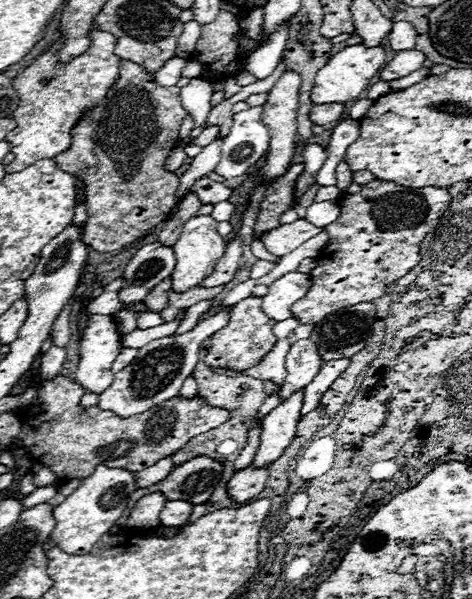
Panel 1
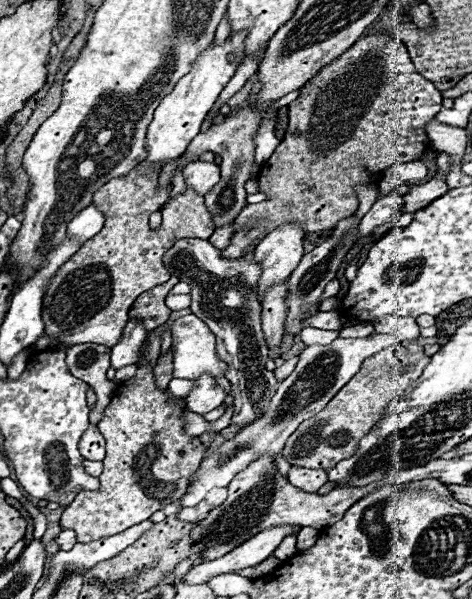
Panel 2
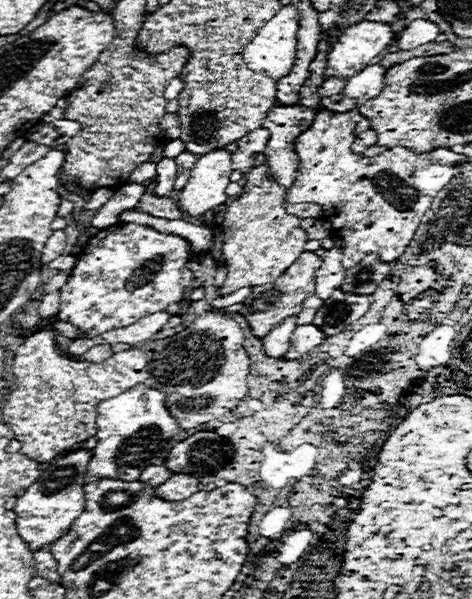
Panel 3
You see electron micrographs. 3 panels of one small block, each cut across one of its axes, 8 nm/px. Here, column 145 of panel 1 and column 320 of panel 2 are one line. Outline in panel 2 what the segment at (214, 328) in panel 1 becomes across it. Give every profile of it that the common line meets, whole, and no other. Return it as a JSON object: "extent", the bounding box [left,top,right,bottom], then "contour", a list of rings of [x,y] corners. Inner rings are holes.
{"extent":[176,334,398,508],"contour":[[[372,334],[368,338],[348,338],[348,340],[336,338],[328,346],[308,346],[300,354],[300,362],[296,364],[294,372],[284,382],[280,382],[274,398],[270,400],[268,410],[264,410],[264,414],[256,422],[242,428],[232,440],[226,440],[218,450],[210,452],[202,460],[200,468],[190,478],[190,486],[188,486],[186,494],[176,504],[188,506],[188,508],[196,506],[198,502],[202,502],[206,498],[206,494],[212,488],[226,488],[228,482],[256,458],[260,458],[264,454],[272,454],[272,456],[280,454],[286,440],[300,426],[300,422],[304,422],[304,420],[316,416],[320,410],[324,410],[324,406],[336,396],[336,392],[360,370],[360,366],[366,358],[370,358],[372,354],[376,354],[396,342],[398,342],[398,338],[392,334]]]}

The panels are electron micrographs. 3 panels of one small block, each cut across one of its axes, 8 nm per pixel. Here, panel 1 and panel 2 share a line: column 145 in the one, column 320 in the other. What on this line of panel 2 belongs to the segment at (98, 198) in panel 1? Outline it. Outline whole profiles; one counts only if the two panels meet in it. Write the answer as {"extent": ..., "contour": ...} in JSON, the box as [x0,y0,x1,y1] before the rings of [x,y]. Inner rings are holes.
{"extent":[208,32,442,258],"contour":[[[388,32],[364,34],[340,58],[336,58],[318,74],[314,74],[300,90],[300,96],[288,106],[290,122],[282,144],[276,148],[270,160],[262,164],[258,182],[256,178],[250,178],[246,182],[248,194],[262,192],[268,198],[258,204],[248,204],[240,212],[240,216],[234,220],[234,236],[232,224],[226,224],[222,228],[216,228],[208,240],[212,242],[212,246],[222,250],[224,258],[244,258],[244,250],[248,246],[248,252],[254,252],[252,244],[256,244],[256,240],[266,238],[266,234],[270,234],[272,230],[276,230],[276,226],[282,226],[284,222],[300,224],[304,234],[324,234],[334,230],[336,222],[352,216],[358,210],[358,196],[354,186],[366,184],[370,188],[378,188],[378,178],[386,174],[394,164],[416,162],[424,158],[424,154],[430,150],[426,124],[440,112],[440,108],[442,92],[436,90],[432,82],[428,82],[414,70],[414,64],[404,44],[396,42]],[[298,136],[304,140],[306,150],[314,156],[298,156]]]}

